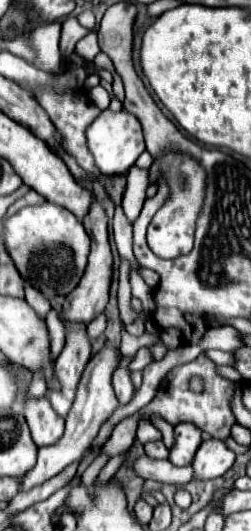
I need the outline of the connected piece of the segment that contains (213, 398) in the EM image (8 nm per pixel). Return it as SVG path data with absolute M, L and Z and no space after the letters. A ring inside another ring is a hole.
M199 356L197 360L177 366L173 368L165 380L159 386L159 392L155 394L155 398L151 400L149 406L143 408L143 412L147 416L151 416L153 412L157 412L163 420L167 420L169 424L177 426L181 422L191 422L197 428L201 428L203 432L209 432L211 436L223 440L229 436L229 428L235 422L233 420L233 412L229 412L229 388L233 386L233 382L221 378L215 372L215 364L211 360L207 360L205 356ZM191 378L199 378L203 382L203 390L201 392L193 392L189 388Z

